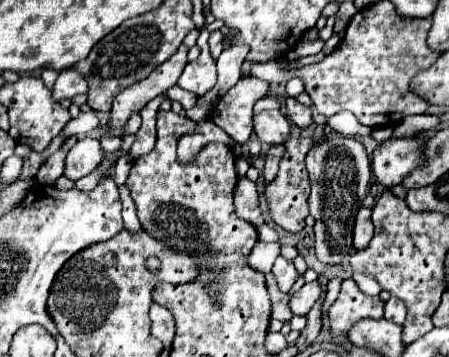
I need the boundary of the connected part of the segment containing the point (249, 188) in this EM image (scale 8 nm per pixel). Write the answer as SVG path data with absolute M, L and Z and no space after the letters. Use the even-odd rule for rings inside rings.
M238 179L238 185L234 189L234 207L238 217L250 221L254 227L264 225L264 215L258 201L256 185L250 179Z

